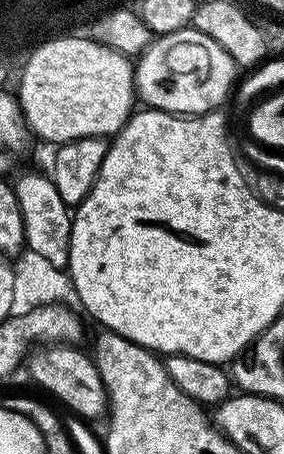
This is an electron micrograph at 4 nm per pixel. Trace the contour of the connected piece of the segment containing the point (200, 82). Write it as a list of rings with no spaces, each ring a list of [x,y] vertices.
[[[191,26],[157,35],[147,50],[140,53],[134,71],[137,97],[145,100],[149,109],[182,116],[202,116],[217,111],[231,92],[233,95],[238,80],[238,69],[230,54],[226,54],[214,38]]]

